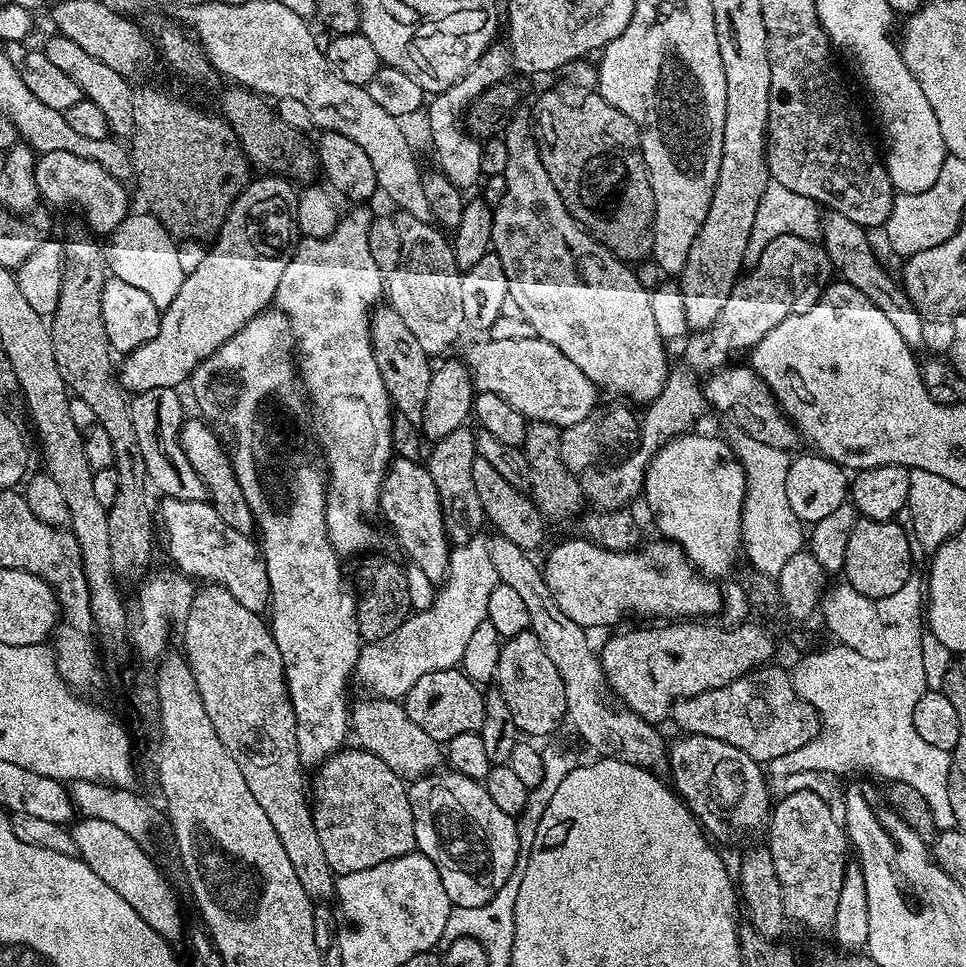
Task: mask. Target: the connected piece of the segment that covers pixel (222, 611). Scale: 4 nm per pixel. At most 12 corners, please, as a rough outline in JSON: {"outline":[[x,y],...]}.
{"outline":[[197,587],[182,655],[302,890],[331,901],[269,621]]}

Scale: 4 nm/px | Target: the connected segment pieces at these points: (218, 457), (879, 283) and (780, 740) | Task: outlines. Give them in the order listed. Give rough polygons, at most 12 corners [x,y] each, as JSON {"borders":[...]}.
{"borders":[[[203,418],[185,419],[182,450],[218,518],[247,536],[246,506],[229,449]],[[829,211],[822,247],[843,283],[890,318],[913,350],[921,316],[869,233]],[[765,666],[672,707],[681,733],[767,762],[820,735],[792,677]]]}

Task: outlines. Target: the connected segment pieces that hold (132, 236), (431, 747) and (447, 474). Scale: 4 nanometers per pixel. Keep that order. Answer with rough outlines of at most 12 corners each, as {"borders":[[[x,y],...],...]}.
{"borders":[[[129,213],[104,246],[107,271],[170,305],[185,274],[156,216]],[[400,700],[350,708],[359,747],[408,782],[441,767],[441,745]],[[450,430],[426,459],[459,546],[481,535],[486,517],[474,486],[476,432]]]}

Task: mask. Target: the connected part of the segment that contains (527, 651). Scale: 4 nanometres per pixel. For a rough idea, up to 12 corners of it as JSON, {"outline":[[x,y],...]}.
{"outline":[[532,631],[501,643],[494,684],[525,737],[565,723],[562,674]]}

